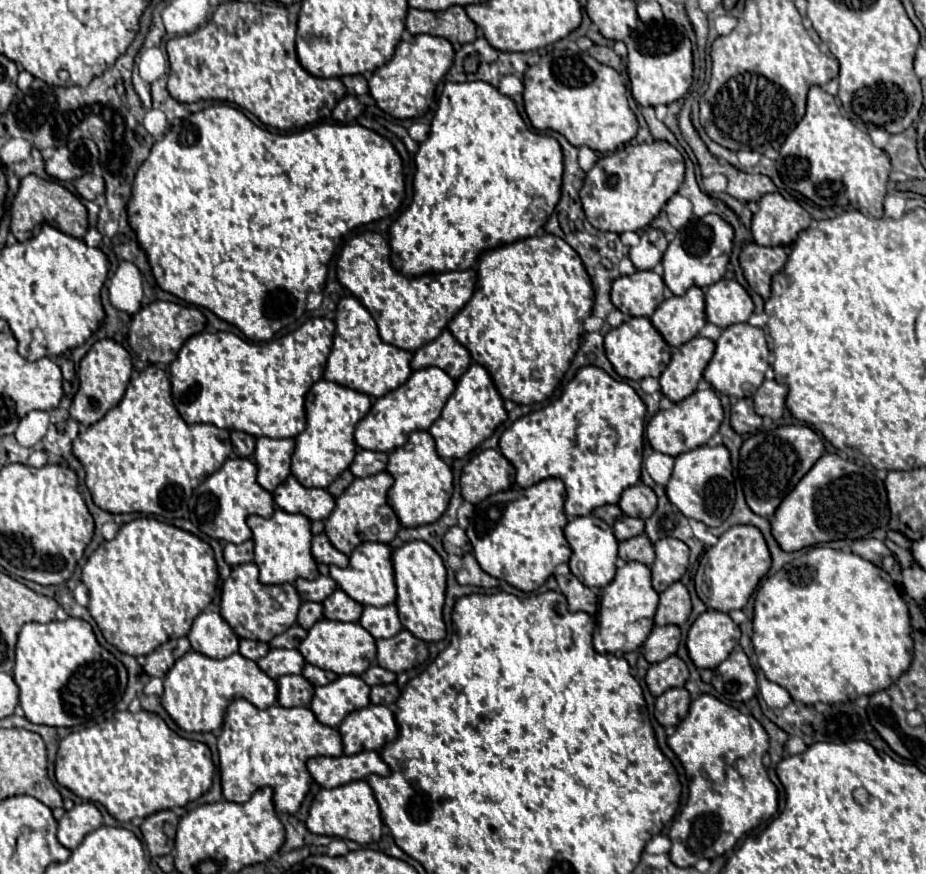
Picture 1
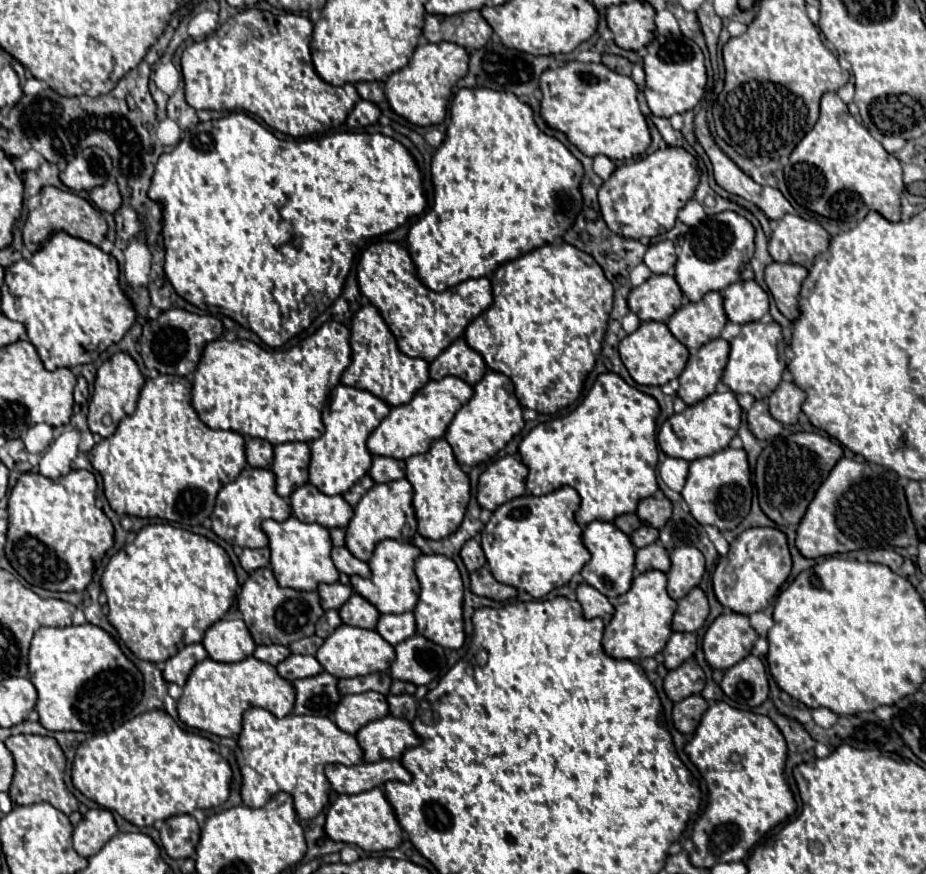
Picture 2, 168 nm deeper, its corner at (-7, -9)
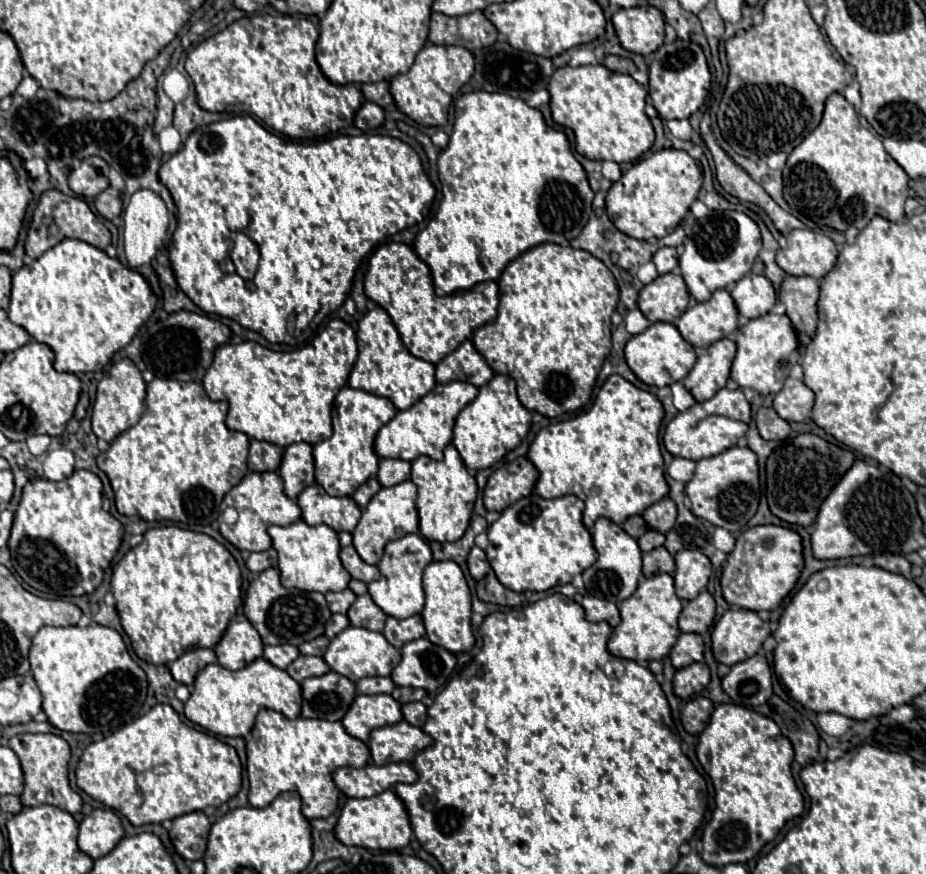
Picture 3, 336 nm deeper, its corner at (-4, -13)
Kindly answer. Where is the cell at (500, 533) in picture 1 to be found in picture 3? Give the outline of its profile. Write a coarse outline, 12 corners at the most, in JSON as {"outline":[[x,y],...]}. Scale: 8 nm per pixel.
{"outline":[[576,495],[524,497],[488,527],[512,591],[566,585],[596,561]]}

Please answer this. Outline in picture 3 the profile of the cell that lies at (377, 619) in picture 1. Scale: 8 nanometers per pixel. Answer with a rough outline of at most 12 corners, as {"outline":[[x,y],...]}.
{"outline":[[420,615],[388,617],[382,635],[400,649],[424,637]]}

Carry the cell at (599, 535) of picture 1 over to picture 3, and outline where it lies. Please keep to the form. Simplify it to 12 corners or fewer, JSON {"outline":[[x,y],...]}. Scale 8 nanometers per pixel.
{"outline":[[610,519],[594,523],[598,559],[582,573],[586,591],[628,599],[642,575],[636,539]]}

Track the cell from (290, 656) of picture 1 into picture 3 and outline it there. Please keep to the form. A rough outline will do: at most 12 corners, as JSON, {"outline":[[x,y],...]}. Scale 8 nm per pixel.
{"outline":[[300,655],[286,673],[302,683],[324,675],[330,667],[322,657]]}

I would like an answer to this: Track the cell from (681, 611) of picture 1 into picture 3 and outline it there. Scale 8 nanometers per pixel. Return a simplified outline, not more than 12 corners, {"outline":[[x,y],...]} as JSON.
{"outline":[[704,589],[684,603],[678,627],[702,635],[716,613],[714,597]]}

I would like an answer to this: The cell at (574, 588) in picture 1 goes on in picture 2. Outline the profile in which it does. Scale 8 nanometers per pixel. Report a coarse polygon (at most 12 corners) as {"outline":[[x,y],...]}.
{"outline":[[587,583],[577,587],[585,619],[613,617],[613,605]]}

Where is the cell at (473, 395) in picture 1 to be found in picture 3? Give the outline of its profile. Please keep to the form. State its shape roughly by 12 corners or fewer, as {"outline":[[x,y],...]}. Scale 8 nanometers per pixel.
{"outline":[[494,375],[460,411],[452,445],[488,469],[528,435],[514,379]]}

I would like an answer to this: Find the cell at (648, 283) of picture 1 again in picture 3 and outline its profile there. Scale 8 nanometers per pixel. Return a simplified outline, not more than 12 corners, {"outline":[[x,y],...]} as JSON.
{"outline":[[666,273],[644,285],[638,309],[650,323],[676,321],[688,307],[684,279]]}

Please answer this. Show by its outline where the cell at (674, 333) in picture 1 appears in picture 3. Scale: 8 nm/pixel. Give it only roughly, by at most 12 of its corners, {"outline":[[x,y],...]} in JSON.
{"outline":[[728,291],[694,303],[676,329],[692,347],[708,347],[738,327]]}

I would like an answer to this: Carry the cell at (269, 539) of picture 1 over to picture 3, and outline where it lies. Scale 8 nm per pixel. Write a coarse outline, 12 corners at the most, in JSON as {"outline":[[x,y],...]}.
{"outline":[[270,525],[280,583],[344,591],[338,533]]}

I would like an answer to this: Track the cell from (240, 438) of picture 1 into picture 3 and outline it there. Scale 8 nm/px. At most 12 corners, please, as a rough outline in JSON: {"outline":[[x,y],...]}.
{"outline":[[250,441],[248,469],[276,471],[282,449],[266,441]]}

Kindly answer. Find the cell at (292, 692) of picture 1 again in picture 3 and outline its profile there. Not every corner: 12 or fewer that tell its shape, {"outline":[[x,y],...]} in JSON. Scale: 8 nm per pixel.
{"outline":[[334,671],[302,683],[302,717],[340,721],[354,683]]}

